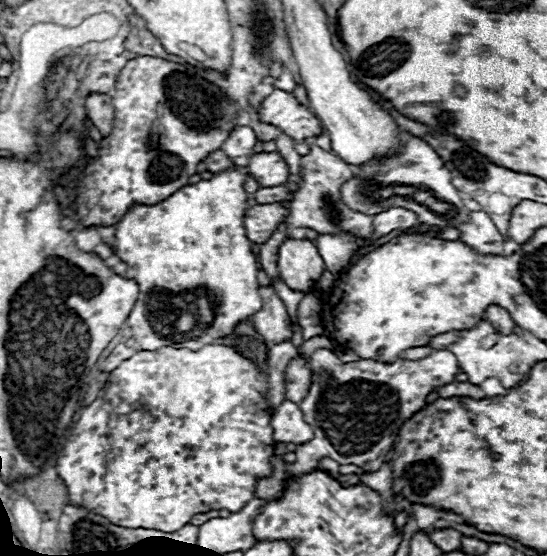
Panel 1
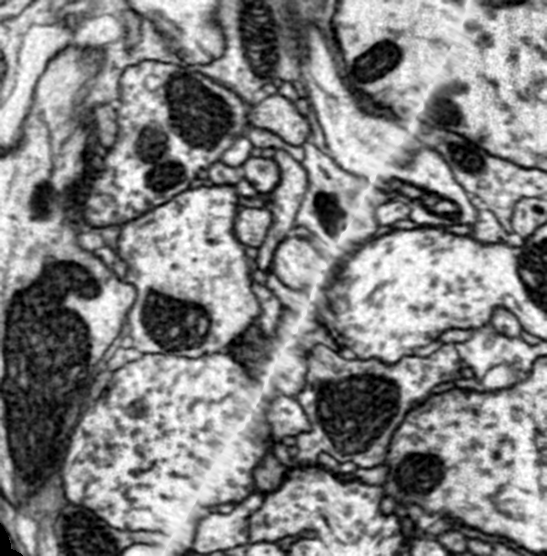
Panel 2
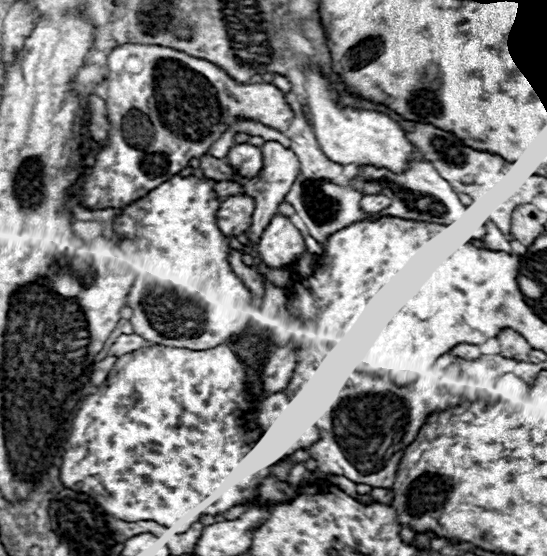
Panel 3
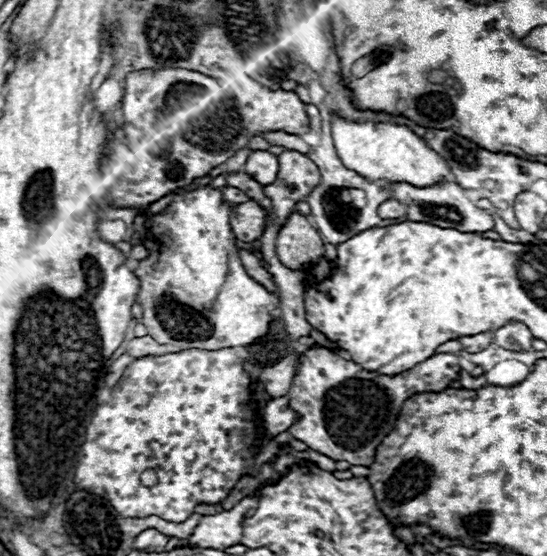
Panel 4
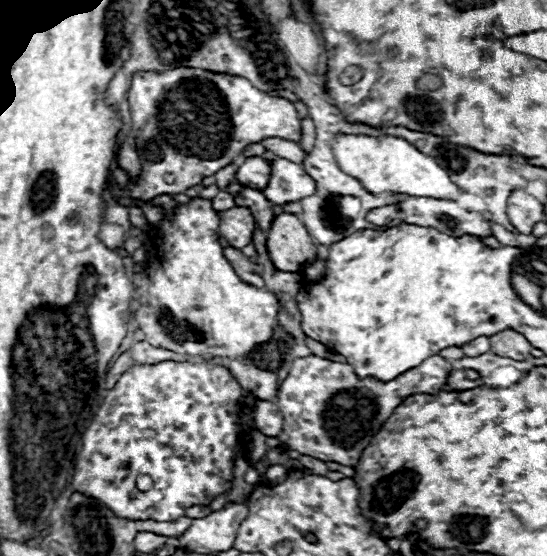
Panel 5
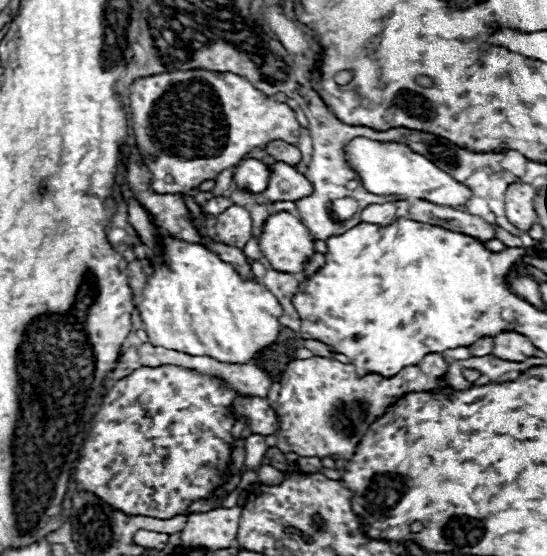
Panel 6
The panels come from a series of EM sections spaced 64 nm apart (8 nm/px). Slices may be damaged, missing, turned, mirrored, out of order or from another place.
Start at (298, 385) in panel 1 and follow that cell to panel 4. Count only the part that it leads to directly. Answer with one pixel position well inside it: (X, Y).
(278, 379)

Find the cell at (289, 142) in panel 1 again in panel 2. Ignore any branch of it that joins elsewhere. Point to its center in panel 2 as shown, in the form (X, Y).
(286, 200)

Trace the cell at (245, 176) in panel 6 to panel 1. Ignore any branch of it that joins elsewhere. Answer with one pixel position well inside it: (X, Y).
(269, 169)

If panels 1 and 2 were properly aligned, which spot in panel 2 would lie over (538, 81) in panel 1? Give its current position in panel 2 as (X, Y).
(540, 77)

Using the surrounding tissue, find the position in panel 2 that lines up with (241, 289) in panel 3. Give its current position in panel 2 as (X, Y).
(253, 302)

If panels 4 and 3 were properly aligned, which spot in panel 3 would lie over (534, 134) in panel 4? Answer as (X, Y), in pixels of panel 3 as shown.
(517, 131)

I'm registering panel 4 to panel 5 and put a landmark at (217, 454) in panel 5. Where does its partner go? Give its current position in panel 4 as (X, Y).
(222, 449)

